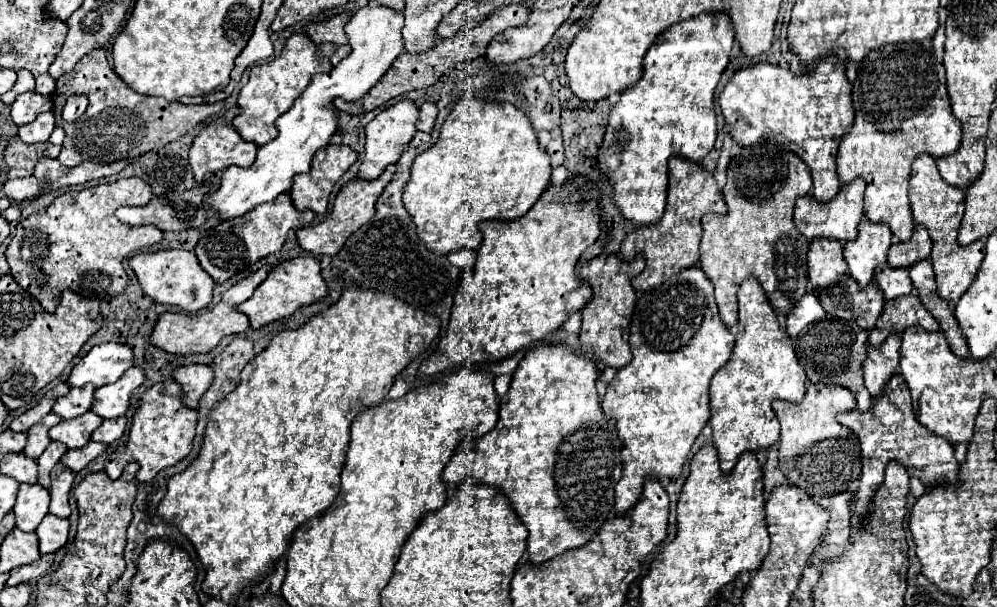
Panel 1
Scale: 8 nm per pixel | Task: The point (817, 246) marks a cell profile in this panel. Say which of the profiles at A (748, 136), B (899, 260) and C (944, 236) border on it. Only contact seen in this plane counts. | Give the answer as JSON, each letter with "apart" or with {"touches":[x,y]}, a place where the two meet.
{"A":"apart","B":"apart","C":"apart"}

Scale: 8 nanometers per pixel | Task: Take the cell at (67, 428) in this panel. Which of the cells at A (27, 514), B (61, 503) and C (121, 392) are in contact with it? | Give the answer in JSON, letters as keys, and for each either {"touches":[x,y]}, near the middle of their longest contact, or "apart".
{"A":"apart","B":"apart","C":{"touches":[97,414]}}

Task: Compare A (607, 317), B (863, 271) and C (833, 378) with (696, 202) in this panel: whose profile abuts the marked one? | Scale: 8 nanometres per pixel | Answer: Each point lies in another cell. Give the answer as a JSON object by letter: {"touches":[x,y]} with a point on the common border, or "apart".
{"A":{"touches":[632,285]},"B":"apart","C":"apart"}

